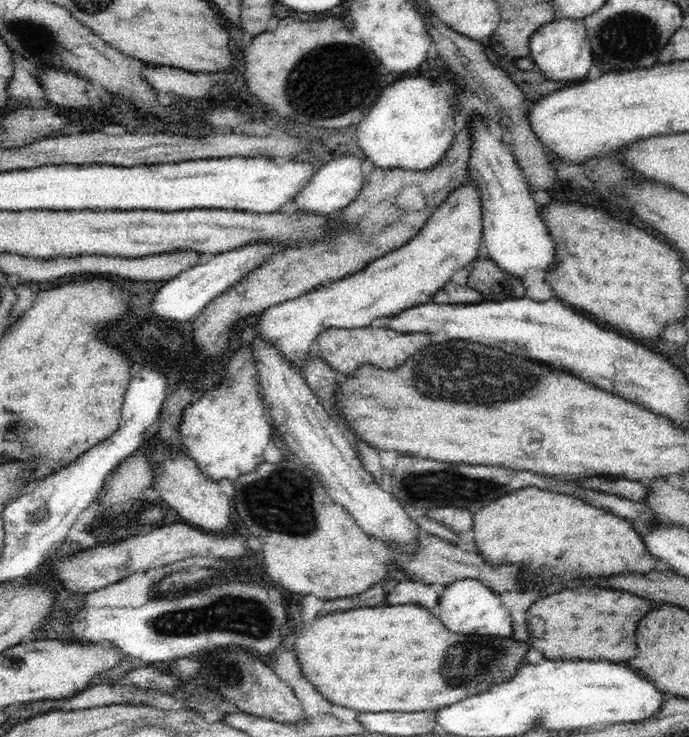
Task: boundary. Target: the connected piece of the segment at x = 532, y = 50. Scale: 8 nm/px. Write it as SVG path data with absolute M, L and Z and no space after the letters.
M582 20L550 21L535 31L529 42L529 56L534 67L550 80L584 80L592 66L592 48Z

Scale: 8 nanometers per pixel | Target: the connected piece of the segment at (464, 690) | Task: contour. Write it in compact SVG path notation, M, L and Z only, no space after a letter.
M384 604L378 607L356 607L346 611L334 611L326 614L318 620L306 622L300 626L300 636L294 644L300 668L304 676L314 684L318 692L332 704L345 706L358 710L359 713L381 713L381 712L424 712L438 710L442 706L450 706L454 702L460 702L472 694L482 694L483 691L490 690L490 686L502 682L503 679L511 678L525 663L526 652L528 652L528 643L513 640L512 638L496 638L494 636L480 636L474 634L455 634L446 630L446 626L440 622L440 618L435 611L428 611L426 608L413 604L399 604L389 606Z

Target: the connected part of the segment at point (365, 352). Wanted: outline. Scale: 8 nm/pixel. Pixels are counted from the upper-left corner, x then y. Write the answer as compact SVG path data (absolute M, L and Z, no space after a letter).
M364 326L362 328L326 328L318 334L314 343L318 356L336 372L341 374L354 374L360 366L369 364L370 366L381 367L390 370L406 362L412 354L430 345L431 334L414 332L406 334L405 331L390 330L384 326Z

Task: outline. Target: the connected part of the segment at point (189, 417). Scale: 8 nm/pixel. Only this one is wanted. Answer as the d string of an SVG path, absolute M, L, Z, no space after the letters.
M250 345L239 346L234 351L234 356L226 364L225 375L217 382L217 385L207 389L204 396L200 396L196 402L190 403L182 412L179 419L178 436L184 450L188 450L188 456L198 462L200 470L204 470L210 480L222 480L230 478L232 482L240 475L250 472L265 462L264 451L272 440L272 421L265 414L262 394L258 393L258 369L254 369L254 355Z

